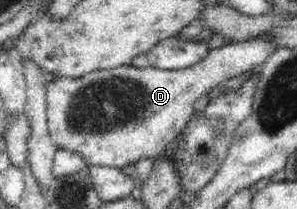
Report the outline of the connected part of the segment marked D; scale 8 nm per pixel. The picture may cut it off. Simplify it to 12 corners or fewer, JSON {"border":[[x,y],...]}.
{"border":[[269,37],[181,70],[47,82],[55,146],[90,167],[159,158],[213,87],[260,68]]}

